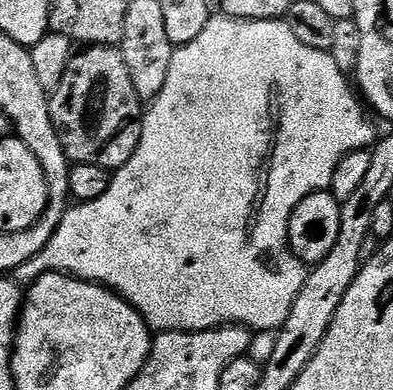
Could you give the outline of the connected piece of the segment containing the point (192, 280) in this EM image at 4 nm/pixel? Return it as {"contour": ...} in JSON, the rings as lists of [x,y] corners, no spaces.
{"contour":[[[225,16],[211,17],[210,23],[204,28],[204,32],[200,32],[200,36],[196,40],[192,40],[186,46],[179,46],[175,49],[172,56],[172,64],[168,68],[168,80],[164,84],[164,88],[158,93],[157,98],[153,99],[151,108],[142,119],[142,135],[138,141],[136,152],[128,160],[128,164],[124,164],[118,170],[113,171],[110,182],[110,187],[103,192],[99,198],[91,197],[89,201],[81,204],[74,204],[67,209],[65,216],[62,218],[62,223],[56,228],[56,232],[52,236],[52,240],[48,240],[48,244],[36,255],[32,260],[28,260],[22,265],[20,274],[21,277],[26,277],[26,280],[39,278],[41,274],[49,274],[51,272],[65,272],[73,274],[75,278],[81,278],[83,282],[96,282],[106,287],[107,290],[114,291],[115,294],[121,294],[135,310],[141,314],[146,325],[154,332],[165,331],[203,331],[216,330],[218,327],[241,326],[251,331],[271,332],[281,329],[283,323],[286,322],[290,315],[292,304],[295,303],[296,296],[299,295],[300,288],[306,280],[305,265],[299,261],[297,257],[290,251],[290,241],[288,240],[288,224],[291,222],[292,212],[295,211],[296,205],[300,201],[307,198],[308,195],[314,194],[318,190],[329,189],[332,176],[335,175],[336,165],[340,162],[344,155],[358,150],[369,149],[376,140],[373,126],[365,119],[366,116],[360,106],[361,101],[351,90],[347,80],[345,71],[339,68],[337,60],[329,51],[310,48],[306,44],[300,44],[300,40],[296,40],[296,36],[291,32],[289,25],[283,20],[276,21],[244,21],[239,18],[228,18]]]}

